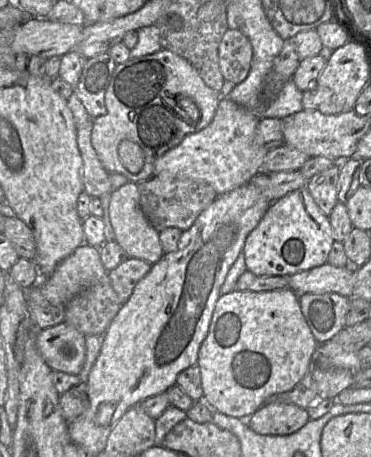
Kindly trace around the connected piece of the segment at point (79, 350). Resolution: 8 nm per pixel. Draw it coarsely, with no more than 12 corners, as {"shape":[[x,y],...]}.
{"shape":[[67,322],[35,330],[52,371],[79,375],[86,340]]}

